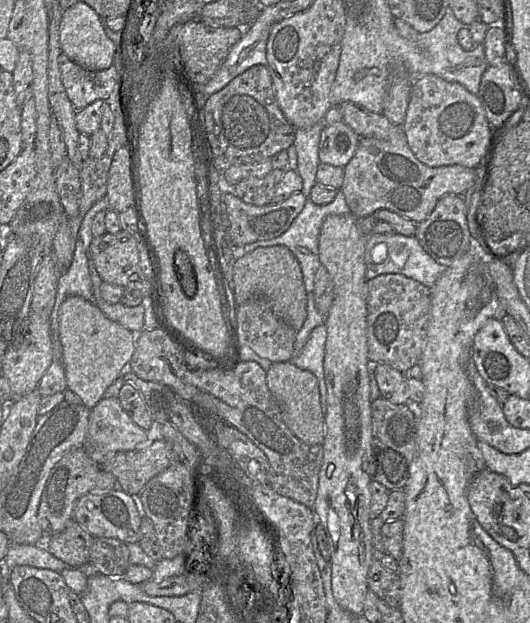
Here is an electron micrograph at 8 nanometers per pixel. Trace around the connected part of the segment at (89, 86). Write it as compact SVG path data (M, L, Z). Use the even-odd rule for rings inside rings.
M63 52L58 62L62 84L75 110L98 99L107 100L118 82L118 72L114 65L105 70L89 71L71 61Z

